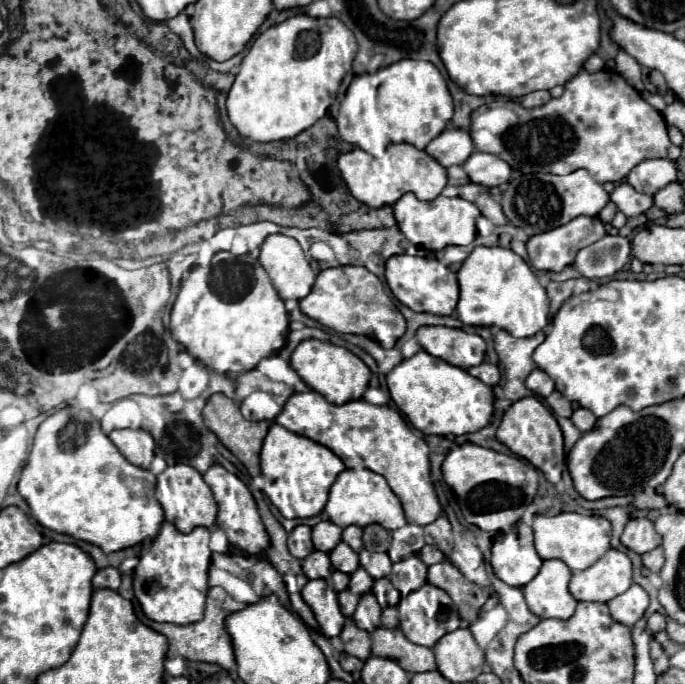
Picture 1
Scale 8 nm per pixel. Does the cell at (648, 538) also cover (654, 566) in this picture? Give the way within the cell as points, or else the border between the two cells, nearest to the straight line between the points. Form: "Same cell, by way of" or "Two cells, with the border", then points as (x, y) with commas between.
Two cells, with the border (641, 557), (642, 555), (644, 555), (644, 553), (649, 553), (650, 551), (652, 551), (652, 549), (656, 549), (656, 547), (661, 546)

